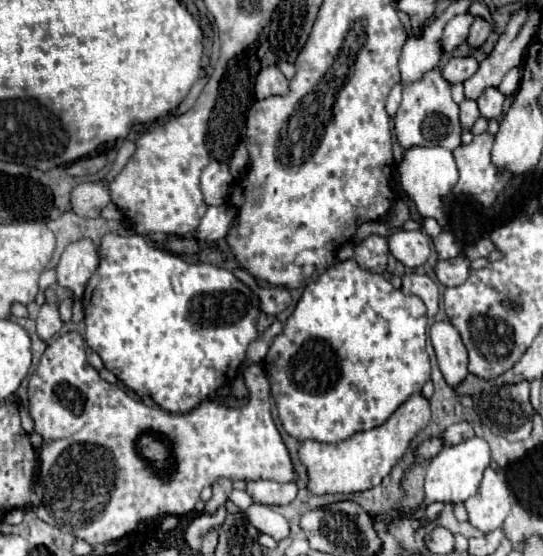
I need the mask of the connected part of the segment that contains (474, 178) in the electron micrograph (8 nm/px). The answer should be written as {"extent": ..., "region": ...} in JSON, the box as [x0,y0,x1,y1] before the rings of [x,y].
{"extent":[453,134,511,206],"region":[[[491,134],[473,136],[473,142],[467,146],[459,146],[453,150],[457,168],[459,168],[459,184],[455,192],[473,194],[483,206],[491,206],[503,188],[511,182],[509,176],[501,176],[495,172],[491,164]]]}

